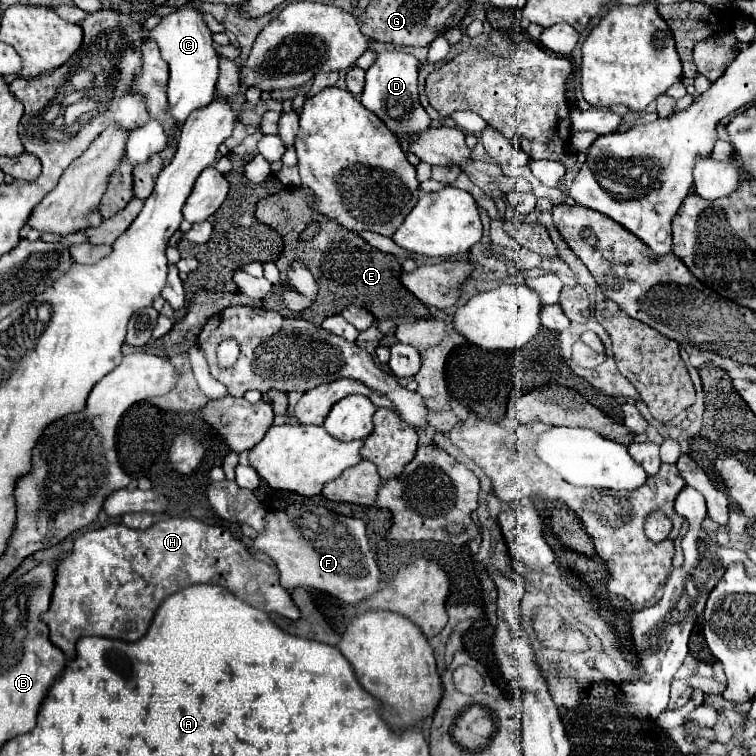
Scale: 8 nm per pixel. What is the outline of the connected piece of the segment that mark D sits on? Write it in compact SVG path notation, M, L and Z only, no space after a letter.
M380 52L376 56L374 66L366 70L366 86L360 96L360 102L364 108L374 112L388 126L388 130L394 132L394 136L400 140L404 152L410 150L408 148L410 140L416 134L430 130L432 120L418 100L418 60L412 54Z

